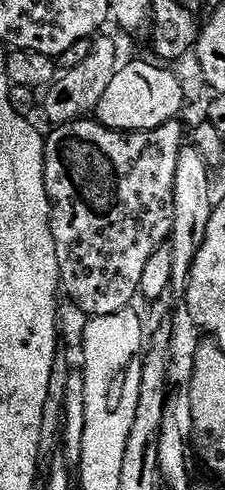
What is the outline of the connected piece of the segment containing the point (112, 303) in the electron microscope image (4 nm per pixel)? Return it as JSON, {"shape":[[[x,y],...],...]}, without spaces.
{"shape":[[[93,119],[72,121],[69,125],[59,125],[52,130],[53,134],[45,137],[45,190],[49,196],[47,223],[53,228],[53,238],[57,244],[57,258],[61,272],[60,288],[77,305],[85,308],[86,318],[92,319],[103,315],[114,314],[118,307],[130,304],[133,296],[138,296],[140,280],[147,261],[155,255],[158,248],[170,240],[173,232],[173,192],[175,191],[175,167],[179,163],[179,155],[185,141],[185,129],[180,120],[163,123],[163,127],[152,129],[146,133],[117,133],[97,124]]]}

